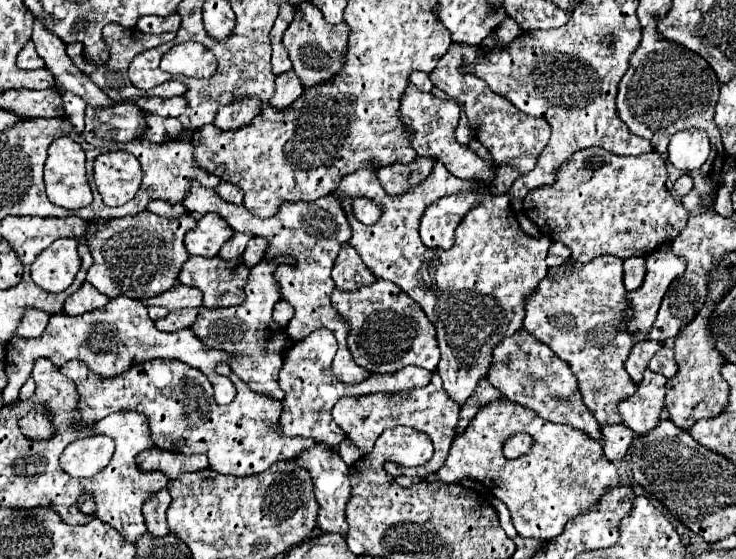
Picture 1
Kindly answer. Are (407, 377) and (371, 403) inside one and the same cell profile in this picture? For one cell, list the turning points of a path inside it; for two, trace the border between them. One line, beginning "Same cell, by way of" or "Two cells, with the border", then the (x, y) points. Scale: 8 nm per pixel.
Two cells, with the border (332, 409), (336, 402), (343, 397), (360, 397), (380, 392), (405, 392), (412, 388), (424, 387), (430, 382), (432, 373)

